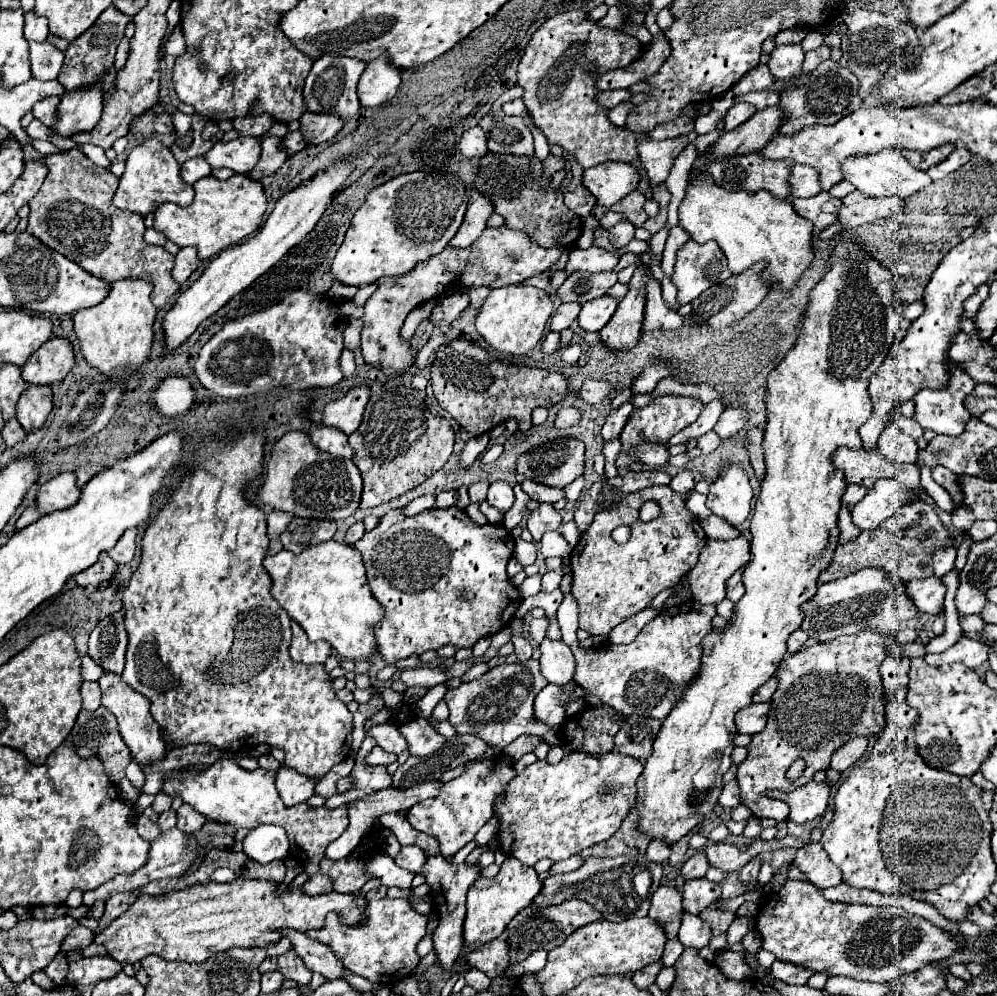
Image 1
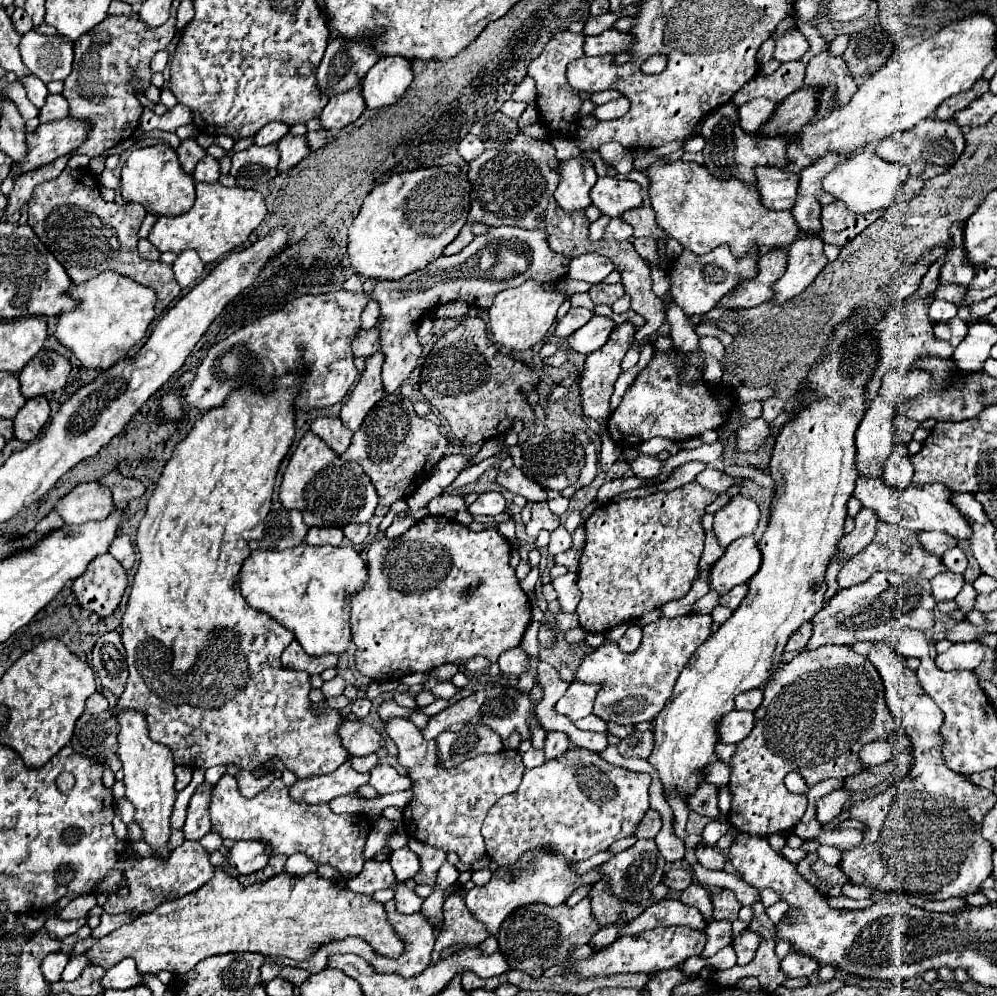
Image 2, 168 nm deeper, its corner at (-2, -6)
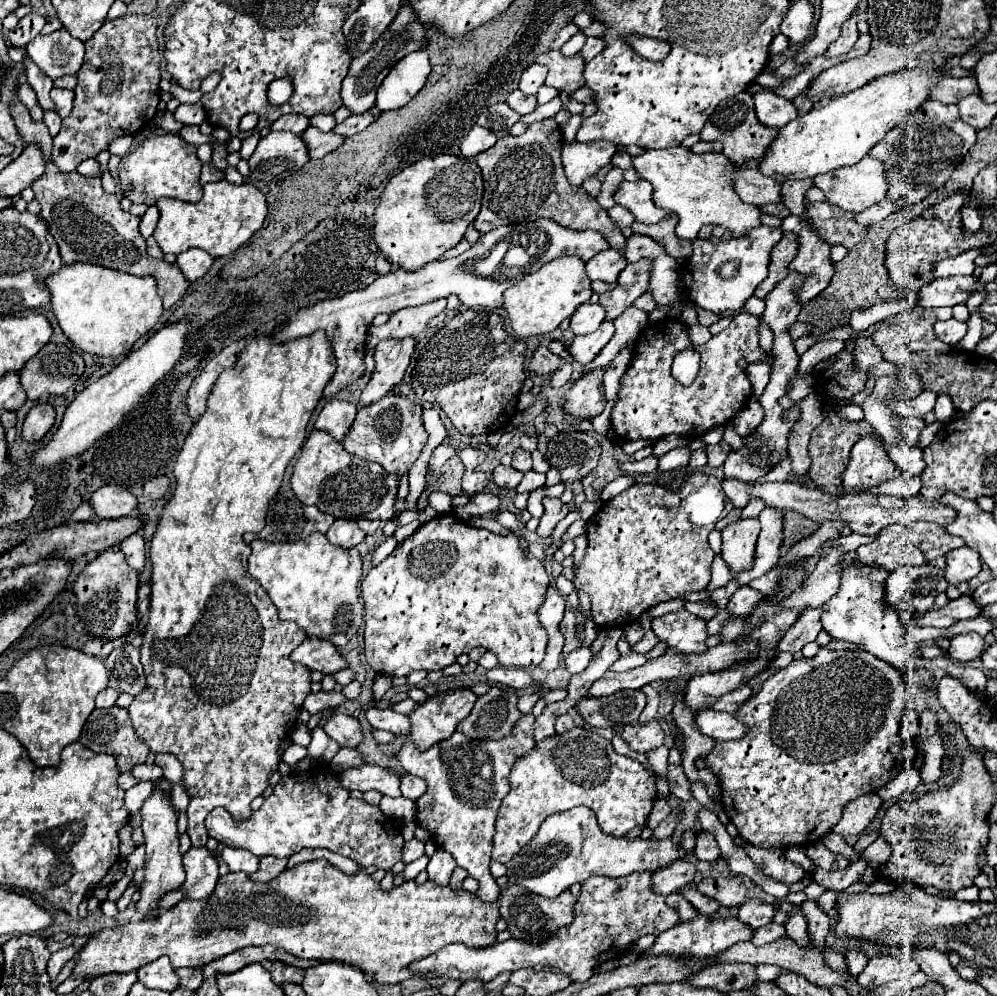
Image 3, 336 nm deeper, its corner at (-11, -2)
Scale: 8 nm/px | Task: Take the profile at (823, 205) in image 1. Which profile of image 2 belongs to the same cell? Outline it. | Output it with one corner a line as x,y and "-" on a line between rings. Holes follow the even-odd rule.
799,234
799,238
789,248
789,260
787,260
787,272
773,284
773,298
769,302
787,302
797,298
811,282
817,278
817,274
825,268
827,258
823,254
823,240
821,236
805,236

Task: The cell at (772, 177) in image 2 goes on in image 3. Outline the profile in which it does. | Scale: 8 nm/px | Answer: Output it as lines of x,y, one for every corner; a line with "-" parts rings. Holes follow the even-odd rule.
748,160
742,168
738,168
734,182
738,196
748,204
764,206
772,202
782,202
780,198
782,182
776,182
774,178
762,174
756,160

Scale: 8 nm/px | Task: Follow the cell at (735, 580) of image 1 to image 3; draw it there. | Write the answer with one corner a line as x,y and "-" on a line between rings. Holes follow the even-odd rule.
740,586
740,588
732,594
732,598
730,598
730,602
728,602
728,610
732,610
732,614
744,616
744,614
748,614
748,612
760,602
760,598
764,598
762,592
754,590
754,588
750,588
750,586

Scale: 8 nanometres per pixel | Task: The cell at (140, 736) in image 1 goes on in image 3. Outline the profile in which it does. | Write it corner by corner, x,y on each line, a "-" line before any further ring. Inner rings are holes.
154,786
152,794
144,800
142,808
142,830
144,830
144,846
146,846
146,866
144,866
144,882
140,886
140,900
136,904
136,910
140,916
154,918
156,916
156,902
162,894
170,890
178,890
184,882
184,866
182,866
182,854
178,850
178,812
172,806
172,798
166,790

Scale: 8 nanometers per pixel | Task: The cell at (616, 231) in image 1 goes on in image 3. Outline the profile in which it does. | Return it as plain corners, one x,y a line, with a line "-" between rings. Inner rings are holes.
614,206
614,208
610,208
608,210
608,214
610,214
610,218
616,222
616,226
622,230
622,228
630,228
630,224
634,222
634,218
632,218
632,214
624,208
624,206

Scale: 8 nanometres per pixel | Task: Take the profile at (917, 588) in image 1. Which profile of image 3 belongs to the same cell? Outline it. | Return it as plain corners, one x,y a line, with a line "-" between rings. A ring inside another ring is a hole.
968,546
956,548
948,552
946,560
946,580
950,586
958,586
962,582
972,580
980,572
980,556
976,550
970,550

